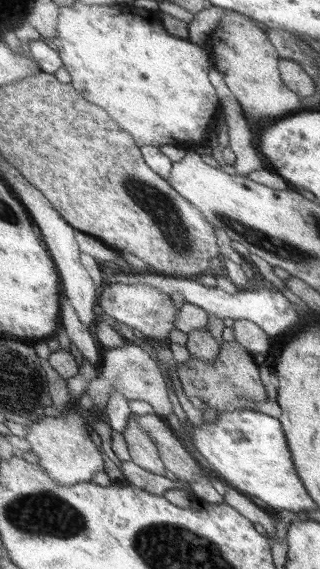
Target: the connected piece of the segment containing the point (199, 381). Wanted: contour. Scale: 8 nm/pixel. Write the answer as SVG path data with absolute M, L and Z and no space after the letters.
M238 340L227 342L222 346L222 354L216 364L193 357L188 364L179 366L178 373L184 392L197 408L207 415L215 413L236 412L246 409L258 411L258 404L250 402L256 397L258 400L268 398L268 390L260 376L260 365L250 348L240 344Z

